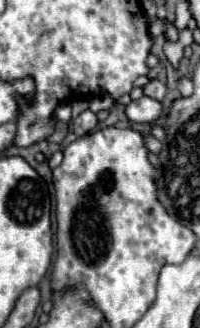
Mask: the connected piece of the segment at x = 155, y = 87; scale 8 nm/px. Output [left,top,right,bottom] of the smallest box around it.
[142,80,166,100]

